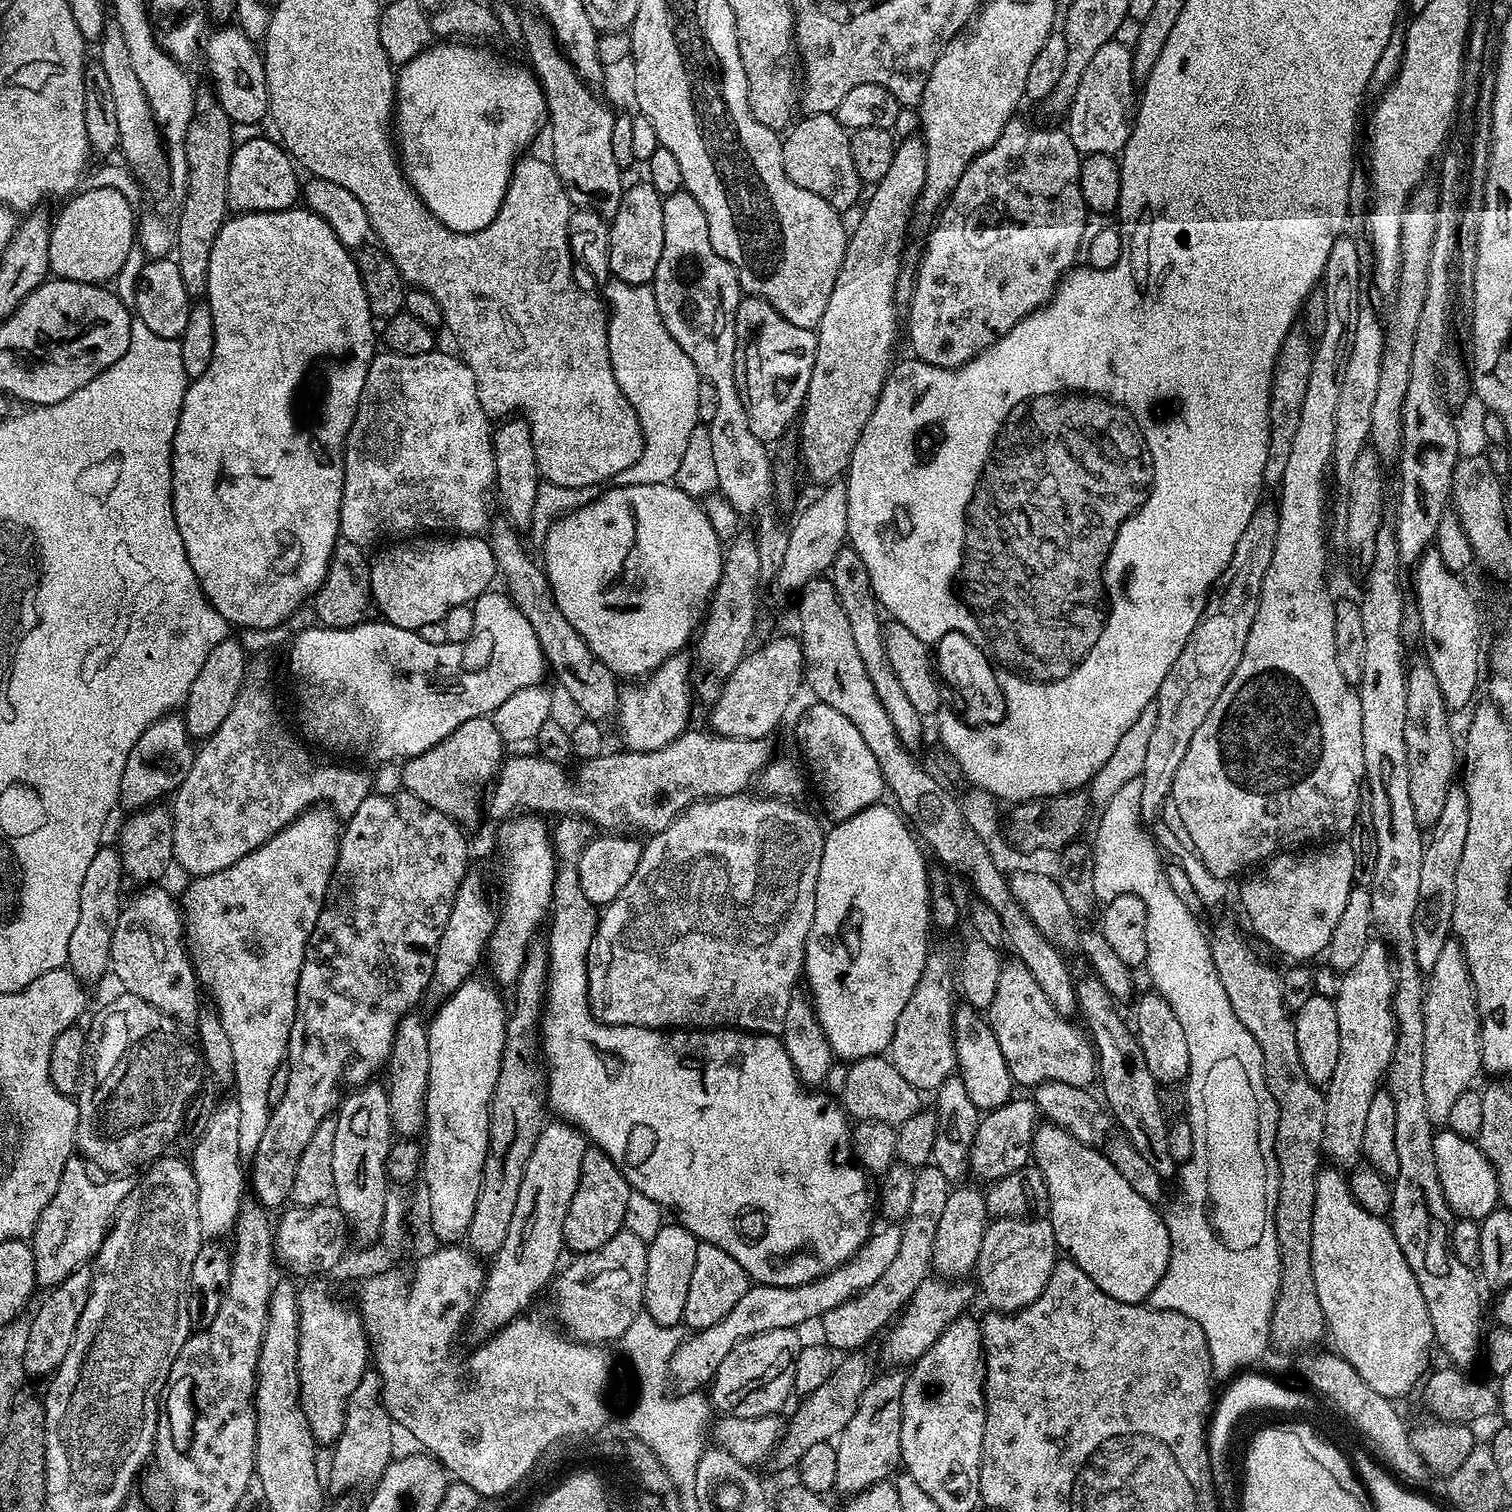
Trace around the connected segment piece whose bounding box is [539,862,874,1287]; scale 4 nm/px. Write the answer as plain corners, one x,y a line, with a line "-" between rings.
561,863
556,870
556,881
554,882
554,890
552,891
552,903
554,907
550,912
550,924
552,920
552,930
546,939
546,947
548,949
548,982
544,993
544,1011
540,1018
540,1038
542,1041
542,1056
546,1061
546,1104
549,1109
556,1111
557,1117
563,1118
570,1124
576,1125
585,1137
595,1147
600,1148
607,1156
612,1159
618,1166
618,1170
622,1170
622,1174
626,1178
626,1182
633,1190
646,1194
646,1198
654,1198
654,1202
658,1202
661,1208
672,1212
677,1221
684,1225
686,1230
690,1230
695,1234
697,1241
713,1244
722,1250
726,1250
726,1254
730,1254
734,1258
734,1262
738,1262
738,1266
742,1266
742,1270
746,1270
749,1281
756,1284
769,1284
770,1286
778,1287
796,1287
802,1286
804,1283
810,1283
811,1280
816,1280
827,1272
833,1271
838,1265
846,1263
863,1245
867,1242
868,1237
874,1232
872,1227
872,1192
868,1188
864,1188
864,1176
866,1172
858,1163
852,1151
852,1128
849,1113
845,1112
839,1103
836,1104
828,1096
823,1096
820,1090
809,1090
801,1085
799,1078
796,1076
794,1066
790,1062
790,1054
786,1054
784,1042
780,1036
761,1036
737,1030
734,1028
709,1028
707,1030
672,1030
664,1031
659,1028
643,1028
642,1026
634,1026
633,1024
603,1024
601,1020
596,1019
592,1009
588,1003
588,965
589,957
592,955
594,941
596,939
596,926
598,923
598,908
597,905
590,902
590,898
586,898
586,894
582,894
582,886
578,882
578,870
575,863

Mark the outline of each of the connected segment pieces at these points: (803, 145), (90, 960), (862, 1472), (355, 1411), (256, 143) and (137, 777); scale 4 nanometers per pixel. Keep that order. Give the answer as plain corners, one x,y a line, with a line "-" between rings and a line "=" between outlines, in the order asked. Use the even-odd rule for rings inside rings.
814,112
803,118
787,129
788,137
785,135
782,140
782,166
786,166
790,182
810,190
810,194
818,194
818,198
826,198
834,209
854,207
862,185
850,154
849,129
843,128
830,112
=
101,846
94,854
86,875
82,877
82,890
78,898
78,922
70,934
67,967
82,982
96,980
109,971
111,938
122,907
120,880
124,876
119,851
115,847
=
884,1370
866,1386
862,1398
858,1402
858,1410
854,1410
854,1418
846,1422
845,1428
835,1441
837,1452
837,1478
835,1491
843,1494
855,1494
863,1488
869,1488
880,1480
889,1479
888,1471
892,1463
900,1460
900,1439
902,1438
902,1390
904,1389
905,1373
900,1370
=
375,1370
362,1374
362,1382
354,1386
354,1394
346,1402
346,1422
342,1434
331,1449
332,1460
326,1476
326,1486
334,1496
345,1495
355,1491
354,1488
370,1488
380,1480
382,1474
391,1464
392,1453
392,1416
384,1409
380,1398
380,1376
=
261,134
252,141
233,147
228,183
228,206
233,213
281,212
297,207
302,196
302,180
296,177
297,165
283,147
272,140
=
169,714
158,718
158,722
142,730
142,738
134,742
134,750
130,750
130,758
126,758
126,770
122,770
118,797
119,807
139,810
171,797
182,786
186,774
190,774
193,759
194,740
184,725
183,715

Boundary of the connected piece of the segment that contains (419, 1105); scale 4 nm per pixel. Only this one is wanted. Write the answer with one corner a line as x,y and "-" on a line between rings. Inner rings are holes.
409,1014
401,1016
398,1026
396,1027
396,1037
392,1039
392,1049
386,1061
386,1072
388,1068
388,1080
386,1079
386,1087
388,1089
388,1105
390,1106
390,1118
392,1119
392,1131
400,1138
416,1138
424,1131
424,1099
428,1093
428,1075
430,1074
430,1042
428,1041
428,1024
423,1021
417,1014

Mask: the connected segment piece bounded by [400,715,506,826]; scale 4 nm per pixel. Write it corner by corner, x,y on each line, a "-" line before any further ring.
491,715
470,718
470,722
462,722
458,730
442,738
438,746
403,761
404,769
400,772
403,791
422,798
426,806
434,806
434,810
446,814
461,826
476,824
480,812
482,816
486,789
495,781
496,773
506,759
504,748
506,742
498,734

